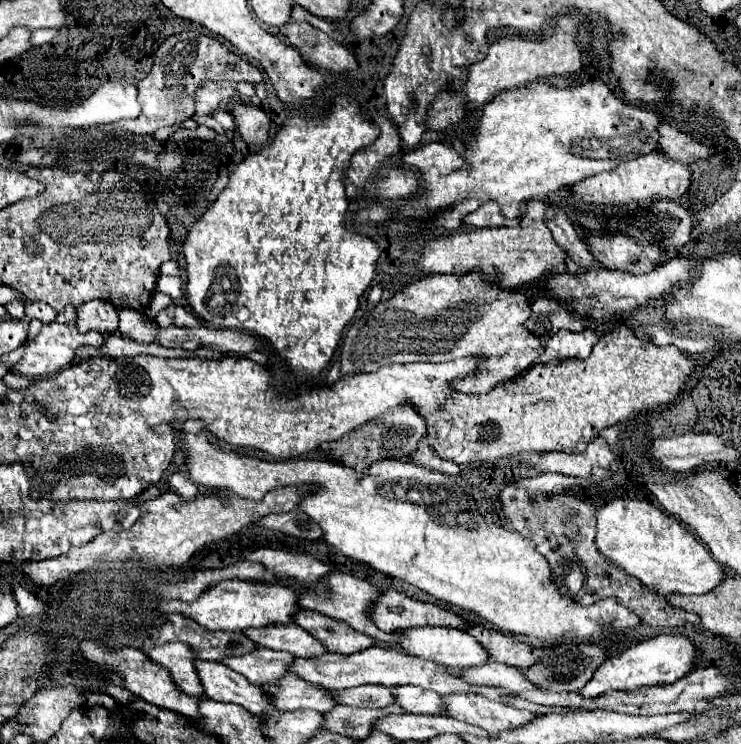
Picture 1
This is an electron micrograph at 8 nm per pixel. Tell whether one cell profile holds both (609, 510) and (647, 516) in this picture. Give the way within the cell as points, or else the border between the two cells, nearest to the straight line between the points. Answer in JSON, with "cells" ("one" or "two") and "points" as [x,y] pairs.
{"cells":"one","points":[[624,523]]}

